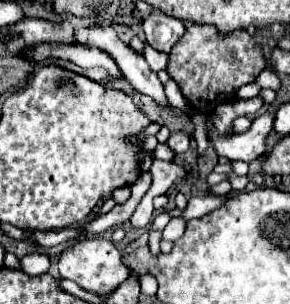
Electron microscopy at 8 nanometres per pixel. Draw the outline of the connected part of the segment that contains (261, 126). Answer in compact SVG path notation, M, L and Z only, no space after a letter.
M264 112L260 114L254 124L250 126L250 130L242 132L242 134L232 134L232 136L222 136L214 130L212 122L208 120L208 140L212 142L214 150L218 156L228 158L230 162L234 160L242 160L242 162L252 162L258 156L262 156L266 152L266 138L274 128L274 112Z

